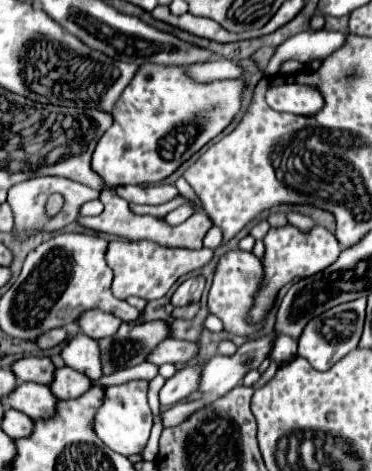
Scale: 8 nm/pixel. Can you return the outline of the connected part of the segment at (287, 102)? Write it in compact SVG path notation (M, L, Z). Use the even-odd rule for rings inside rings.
M287 82L287 84L269 84L265 100L273 110L291 112L291 114L315 114L323 108L323 94L317 86Z

